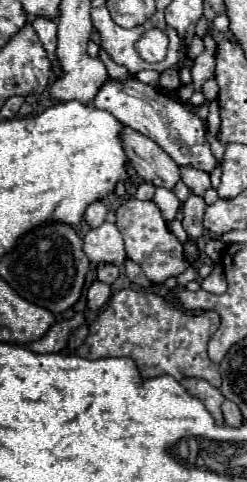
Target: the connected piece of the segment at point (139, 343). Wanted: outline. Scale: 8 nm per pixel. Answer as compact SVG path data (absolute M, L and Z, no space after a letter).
M122 289L110 297L108 307L90 325L88 337L74 355L84 359L130 357L136 365L142 365L142 379L170 375L176 381L182 381L184 377L196 377L220 387L220 367L210 361L206 353L206 345L218 325L220 315L216 311L202 311L194 315L168 303L152 291Z

